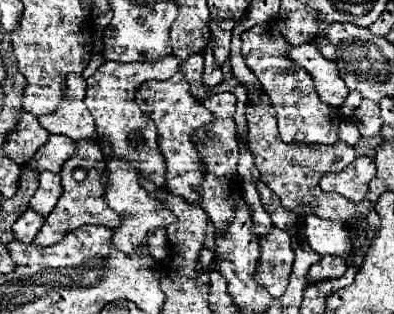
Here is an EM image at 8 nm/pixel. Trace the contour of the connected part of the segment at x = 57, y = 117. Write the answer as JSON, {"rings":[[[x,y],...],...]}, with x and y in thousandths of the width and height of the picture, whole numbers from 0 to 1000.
{"rings":[[[178,232],[168,245],[168,296],[162,309],[173,328],[152,328],[147,347],[127,366],[96,373],[96,392],[132,430],[173,430],[188,449],[244,449],[254,455],[254,475],[264,500],[284,500],[284,475],[274,468],[274,449],[249,449],[239,379],[223,360],[213,334],[218,309],[218,258],[203,232]]]}

